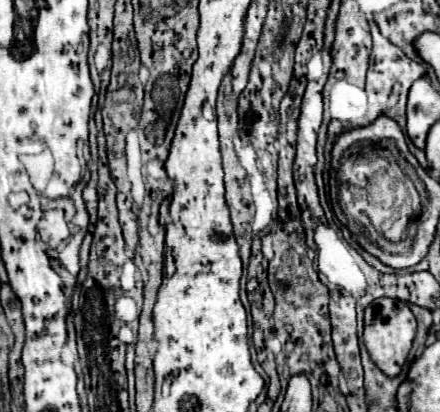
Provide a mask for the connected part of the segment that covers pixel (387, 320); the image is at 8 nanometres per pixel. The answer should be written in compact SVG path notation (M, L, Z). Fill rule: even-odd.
M377 298L365 308L365 330L363 330L363 342L365 348L371 356L371 360L387 374L387 376L397 376L401 372L401 366L405 364L411 342L417 332L417 322L409 306L401 300L393 298Z

